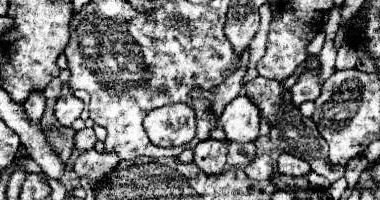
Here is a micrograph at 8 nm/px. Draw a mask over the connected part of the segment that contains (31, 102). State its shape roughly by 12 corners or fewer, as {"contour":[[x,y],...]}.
{"contour":[[33,92],[23,104],[31,122],[39,122],[45,110],[45,98]]}

